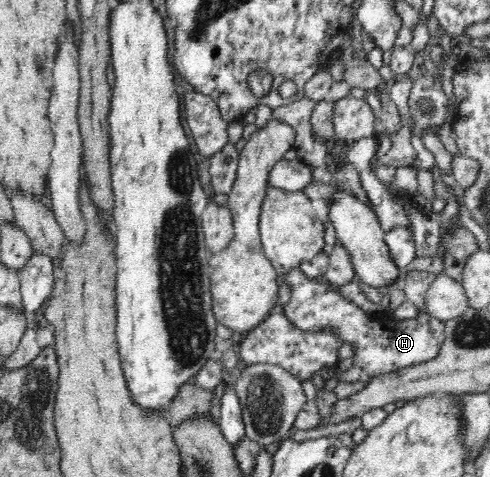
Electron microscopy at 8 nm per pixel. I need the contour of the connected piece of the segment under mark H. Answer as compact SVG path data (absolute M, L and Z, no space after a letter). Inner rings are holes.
M298 267L282 272L283 282L290 287L290 299L283 308L283 314L294 327L310 333L330 331L340 339L340 346L350 344L354 347L349 363L360 368L363 376L371 378L386 373L396 372L401 368L413 367L432 360L441 349L445 339L445 321L434 318L430 313L420 313L415 319L396 320L385 315L375 315L362 311L354 301L345 298L338 288L325 280L311 279Z

